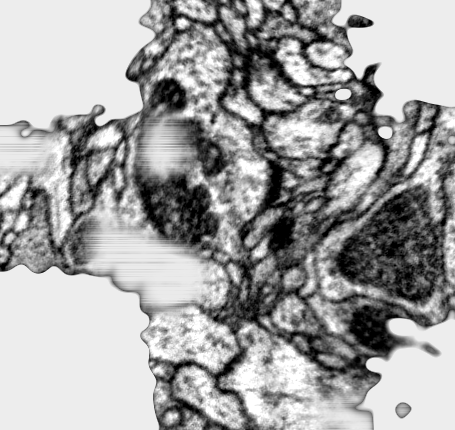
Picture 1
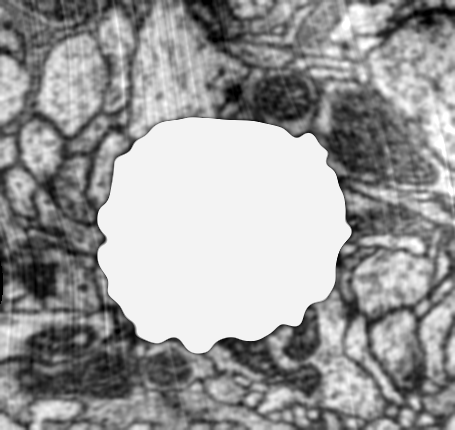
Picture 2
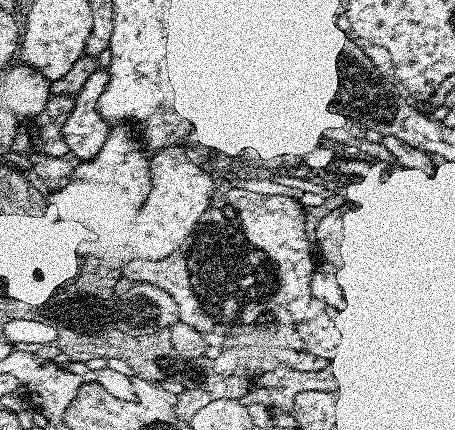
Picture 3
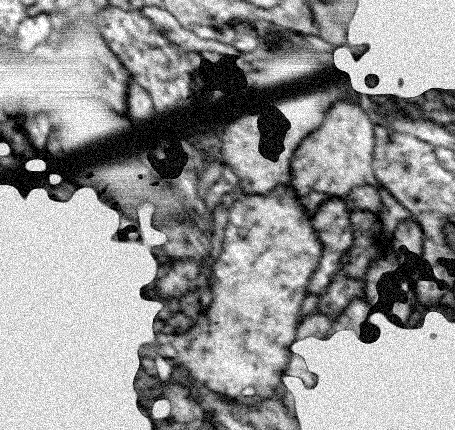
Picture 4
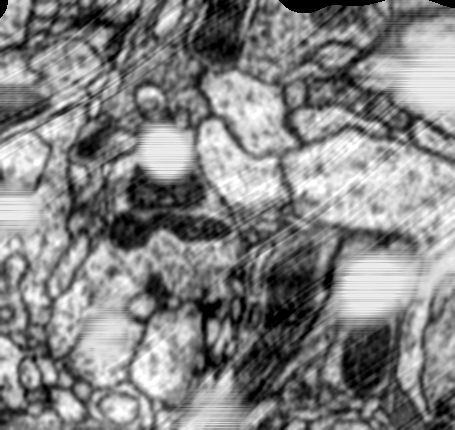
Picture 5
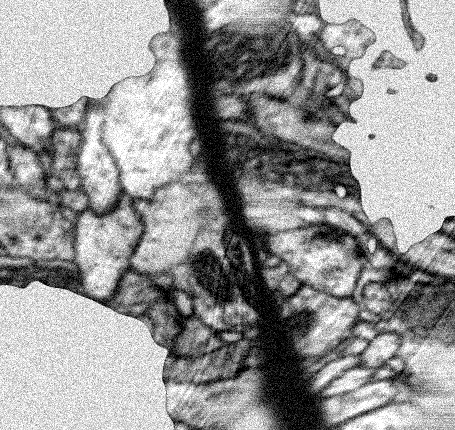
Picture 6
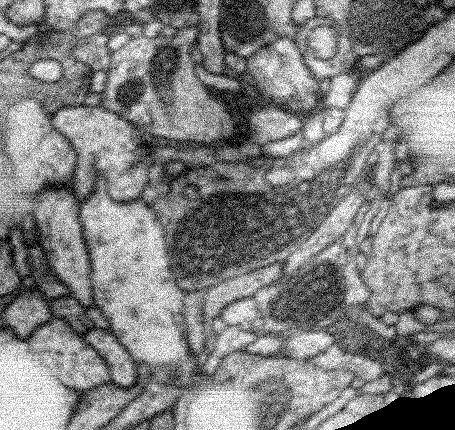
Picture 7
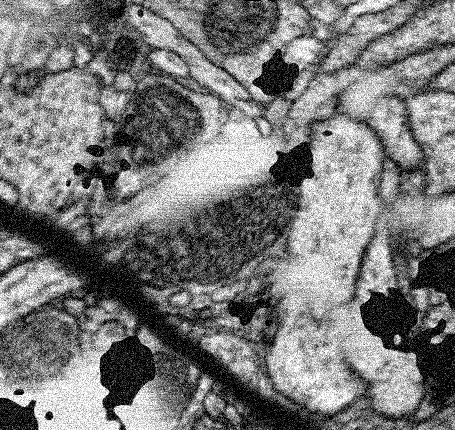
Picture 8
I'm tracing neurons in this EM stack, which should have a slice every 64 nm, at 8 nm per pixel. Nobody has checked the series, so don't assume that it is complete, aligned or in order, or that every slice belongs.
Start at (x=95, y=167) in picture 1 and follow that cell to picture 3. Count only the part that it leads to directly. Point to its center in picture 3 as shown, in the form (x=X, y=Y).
(x=183, y=341)

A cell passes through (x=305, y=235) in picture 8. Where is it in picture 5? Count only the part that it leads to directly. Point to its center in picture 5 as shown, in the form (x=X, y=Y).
(x=345, y=176)

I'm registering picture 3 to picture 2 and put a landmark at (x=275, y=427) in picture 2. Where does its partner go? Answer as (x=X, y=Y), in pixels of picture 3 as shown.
(x=234, y=386)

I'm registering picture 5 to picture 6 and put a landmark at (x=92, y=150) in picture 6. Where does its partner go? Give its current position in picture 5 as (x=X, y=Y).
(x=338, y=120)

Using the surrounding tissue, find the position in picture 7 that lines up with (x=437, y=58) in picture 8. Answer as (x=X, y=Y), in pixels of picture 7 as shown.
(x=91, y=420)

